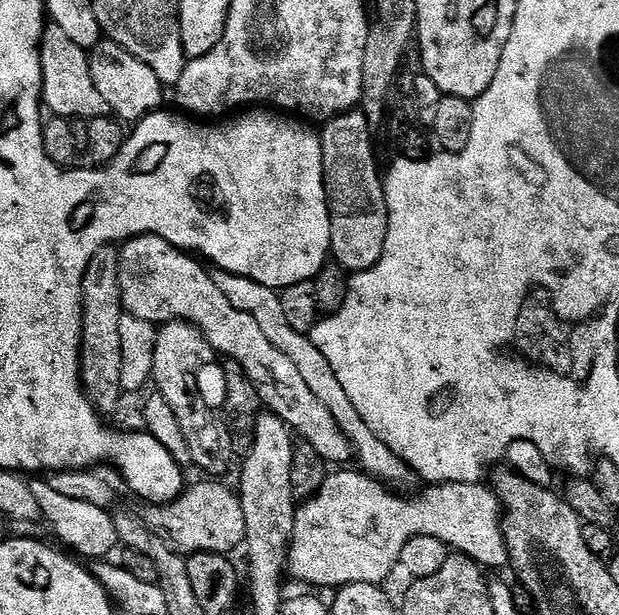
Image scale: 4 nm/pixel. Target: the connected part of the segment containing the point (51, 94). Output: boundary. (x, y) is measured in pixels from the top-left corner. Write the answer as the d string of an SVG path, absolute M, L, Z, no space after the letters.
M55 25L49 26L44 32L44 42L40 45L40 60L42 61L42 85L44 94L42 103L52 110L53 116L62 119L84 118L97 119L109 114L106 100L94 85L94 77L90 77L89 52L85 48L74 45L62 29Z

